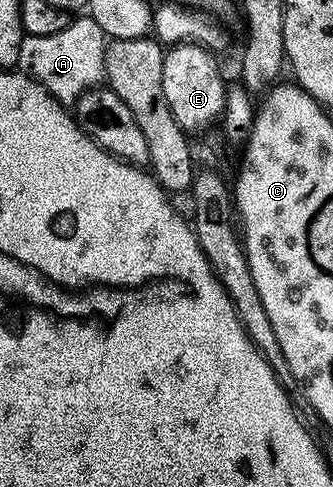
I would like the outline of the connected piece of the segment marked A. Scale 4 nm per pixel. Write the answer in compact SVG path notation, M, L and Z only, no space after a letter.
M79 16L68 21L61 32L53 32L53 36L24 37L19 53L18 69L22 73L40 82L52 96L64 104L78 103L89 90L94 90L104 81L105 52L108 39L102 28L89 16Z

